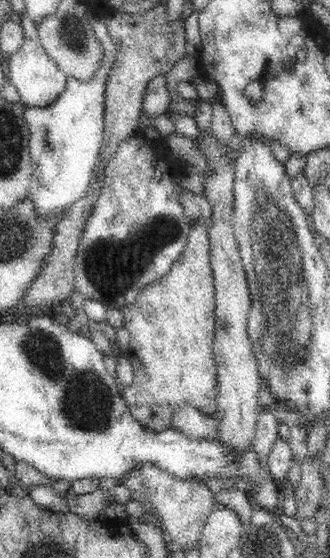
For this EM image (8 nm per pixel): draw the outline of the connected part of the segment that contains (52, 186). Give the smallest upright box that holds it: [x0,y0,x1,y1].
[23,21,117,217]

